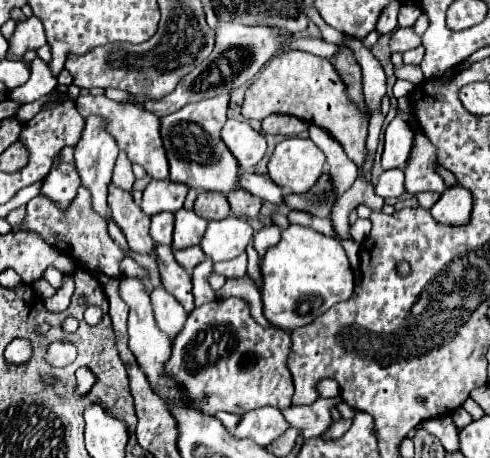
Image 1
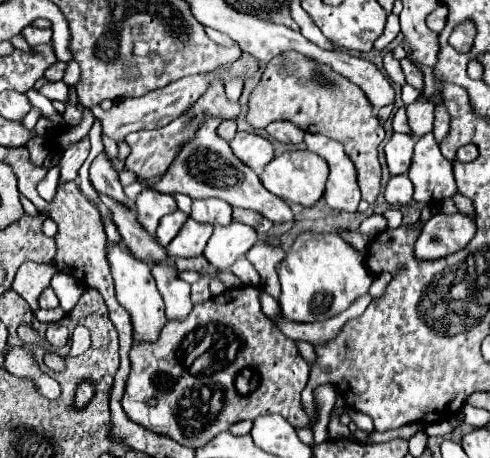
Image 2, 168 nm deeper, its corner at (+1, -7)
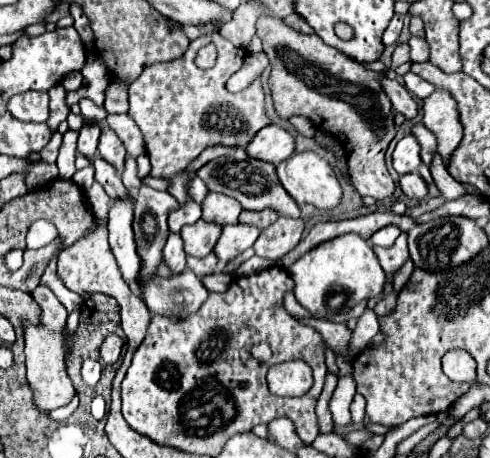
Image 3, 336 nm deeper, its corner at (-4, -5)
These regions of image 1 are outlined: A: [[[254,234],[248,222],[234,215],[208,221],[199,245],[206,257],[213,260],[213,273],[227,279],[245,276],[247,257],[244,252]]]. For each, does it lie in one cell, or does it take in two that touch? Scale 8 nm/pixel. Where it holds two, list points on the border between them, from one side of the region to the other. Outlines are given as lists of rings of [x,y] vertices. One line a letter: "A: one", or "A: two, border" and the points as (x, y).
A: two, border (243, 253), (231, 259), (213, 263)

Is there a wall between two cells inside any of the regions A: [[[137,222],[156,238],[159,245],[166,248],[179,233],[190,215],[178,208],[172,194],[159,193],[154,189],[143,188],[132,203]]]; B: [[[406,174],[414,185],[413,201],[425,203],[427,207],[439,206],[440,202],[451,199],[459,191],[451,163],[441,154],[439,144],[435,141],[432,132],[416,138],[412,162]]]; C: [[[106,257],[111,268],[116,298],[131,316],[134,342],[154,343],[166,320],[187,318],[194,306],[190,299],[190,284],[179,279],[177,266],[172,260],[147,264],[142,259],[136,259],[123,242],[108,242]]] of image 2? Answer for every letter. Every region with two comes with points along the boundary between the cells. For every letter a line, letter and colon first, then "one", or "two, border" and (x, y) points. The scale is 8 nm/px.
A: two, border (177, 209), (168, 212), (159, 221), (155, 229), (156, 237)
B: one
C: two, border (150, 264), (150, 272), (163, 301), (163, 310), (167, 319)

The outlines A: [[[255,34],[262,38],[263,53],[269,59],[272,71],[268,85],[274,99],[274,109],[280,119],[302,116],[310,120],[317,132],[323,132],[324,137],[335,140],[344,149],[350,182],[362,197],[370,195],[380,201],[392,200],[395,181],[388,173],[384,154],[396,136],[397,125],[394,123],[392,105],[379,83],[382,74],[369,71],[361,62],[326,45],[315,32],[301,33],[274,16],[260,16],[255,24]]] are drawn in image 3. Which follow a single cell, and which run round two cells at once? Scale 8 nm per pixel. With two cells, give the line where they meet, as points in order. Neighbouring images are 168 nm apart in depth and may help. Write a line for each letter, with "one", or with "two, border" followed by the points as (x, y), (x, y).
A: one

